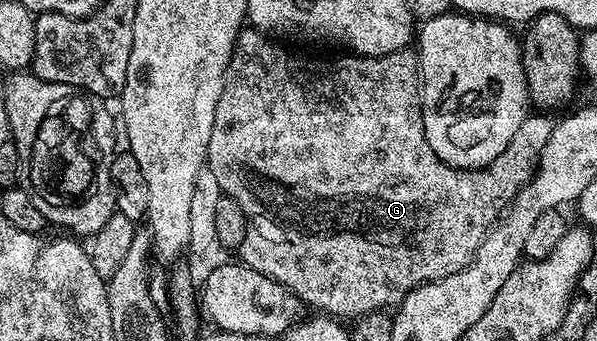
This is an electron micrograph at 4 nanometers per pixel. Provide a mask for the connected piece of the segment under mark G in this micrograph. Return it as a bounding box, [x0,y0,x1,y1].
[206,28,554,320]

